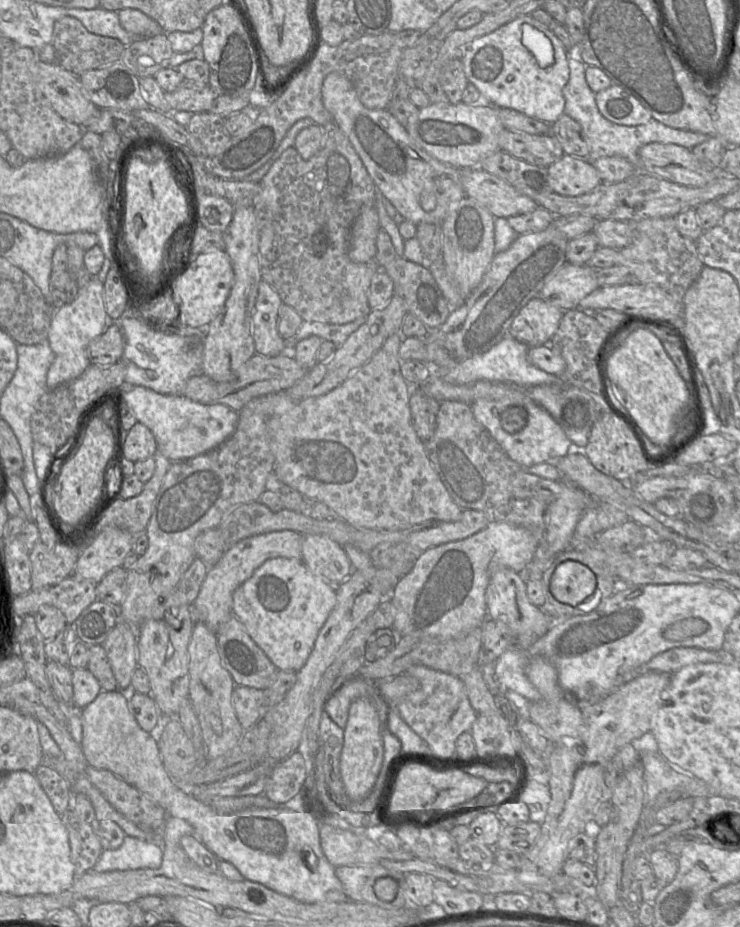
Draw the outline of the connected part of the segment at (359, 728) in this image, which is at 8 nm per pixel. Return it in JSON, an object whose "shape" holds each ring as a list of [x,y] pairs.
{"shape":[[[357,698],[349,708],[340,755],[341,779],[351,800],[362,801],[368,797],[379,775],[383,756],[384,744],[377,710],[367,698]]]}

